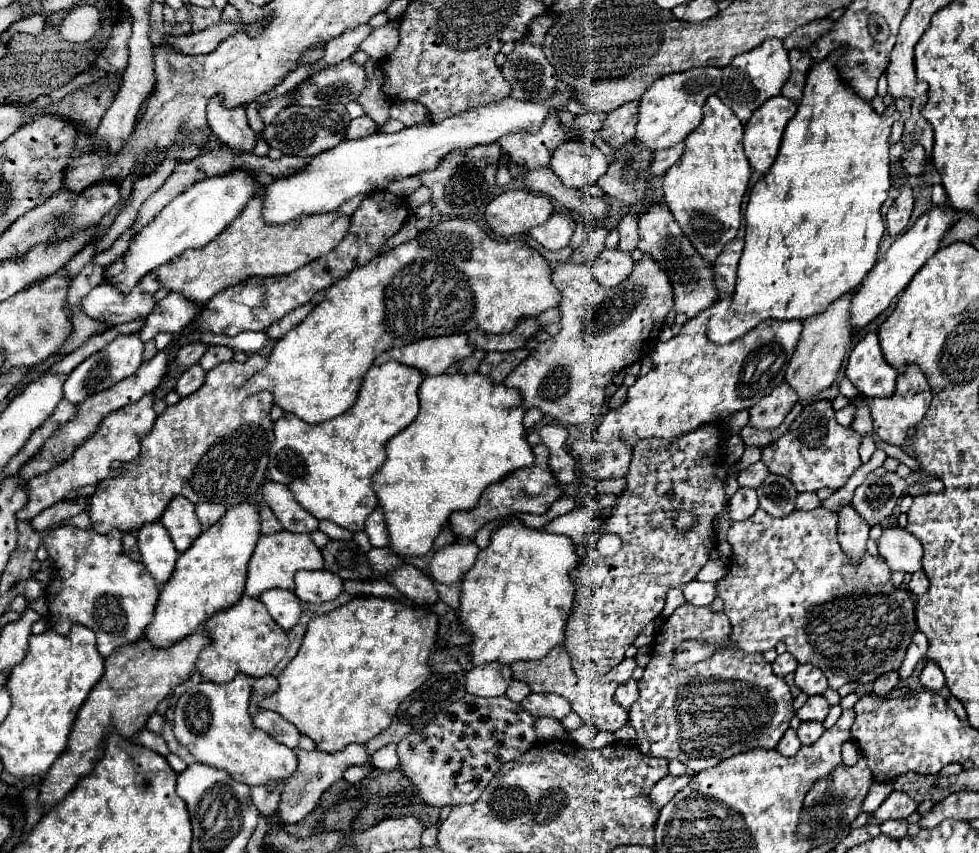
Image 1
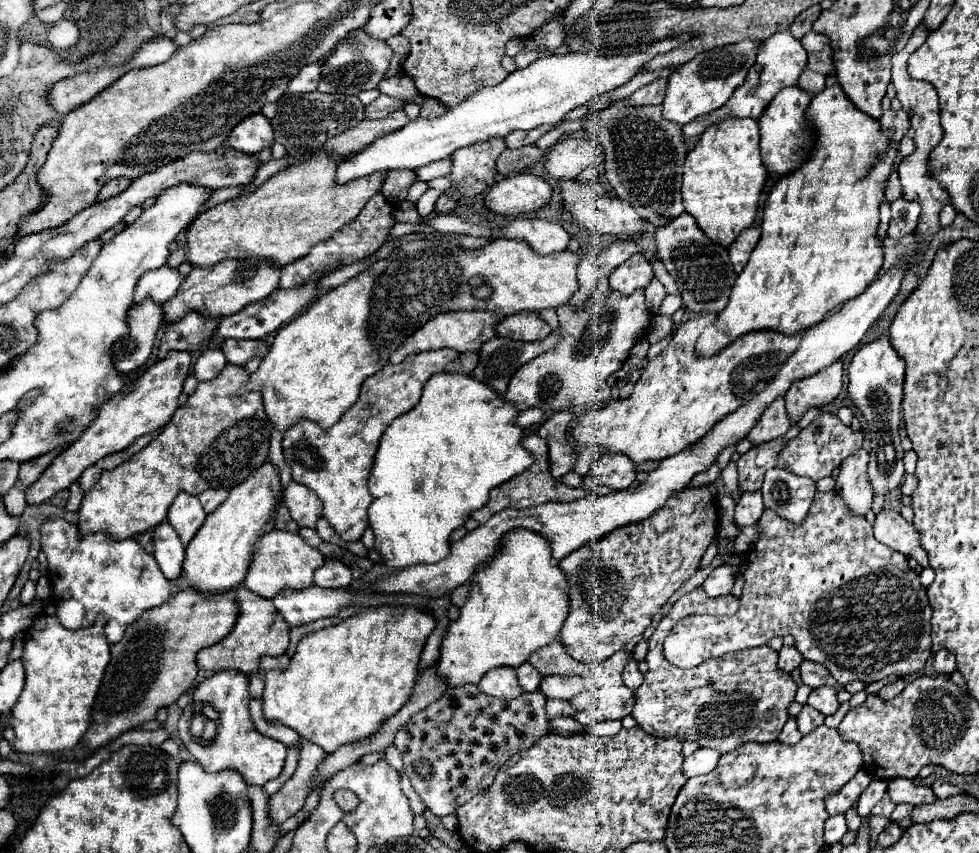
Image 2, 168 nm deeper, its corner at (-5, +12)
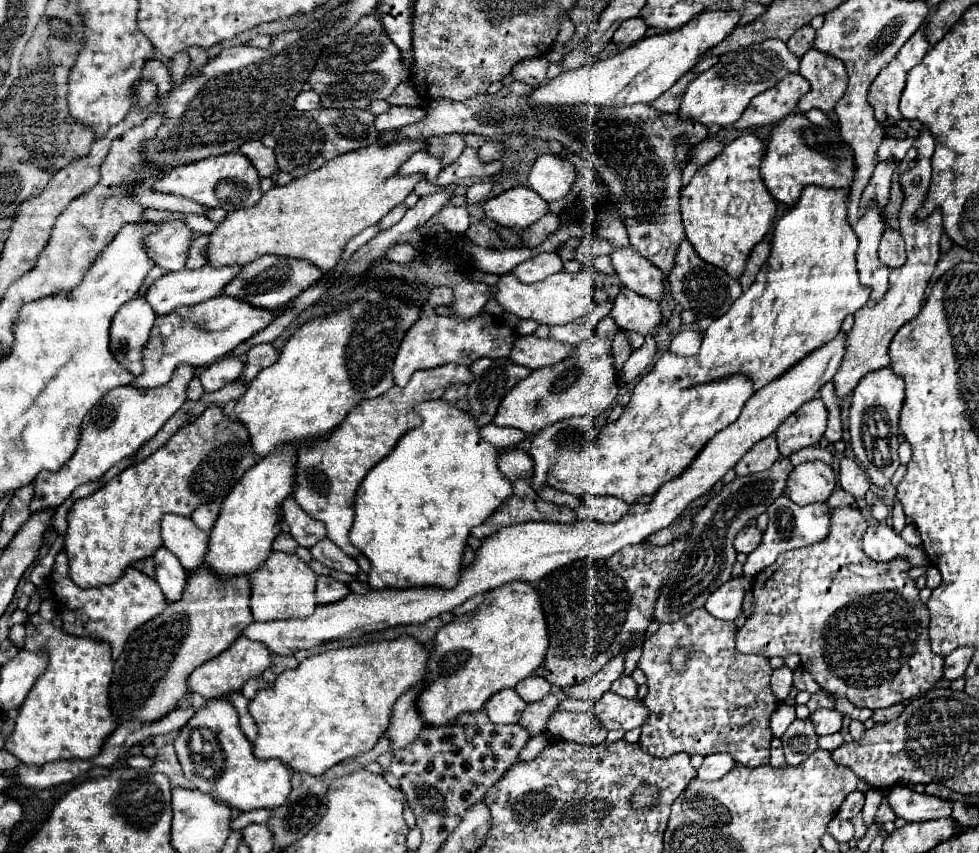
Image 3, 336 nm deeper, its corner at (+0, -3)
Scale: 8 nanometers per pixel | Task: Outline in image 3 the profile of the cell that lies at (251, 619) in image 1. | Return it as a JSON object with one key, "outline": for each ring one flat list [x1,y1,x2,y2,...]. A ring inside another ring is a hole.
{"outline":[[241,635,219,657,215,657,215,659,199,665,189,675,189,691,191,693,199,693,205,699,215,699,215,697,223,697,229,691,237,691,237,689,241,689,245,685,247,679,261,675,265,669,269,669,273,665,271,655,273,653,269,651,269,647,265,643,257,643,257,641,251,641,245,635]]}

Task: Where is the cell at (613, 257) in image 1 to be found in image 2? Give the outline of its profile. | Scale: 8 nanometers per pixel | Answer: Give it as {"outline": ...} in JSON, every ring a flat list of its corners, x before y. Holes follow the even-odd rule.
{"outline":[[634,254,612,272,610,288,622,292,624,296,630,296,640,288,644,290,652,278,654,278,654,270,650,262,642,254]]}

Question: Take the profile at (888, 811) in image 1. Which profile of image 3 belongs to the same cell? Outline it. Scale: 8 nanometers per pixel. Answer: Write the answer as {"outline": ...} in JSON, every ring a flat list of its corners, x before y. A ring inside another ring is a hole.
{"outline":[[897,785,889,791,887,801,893,813,905,821,931,821,941,817,951,817,951,803,939,797,917,793,909,787]]}

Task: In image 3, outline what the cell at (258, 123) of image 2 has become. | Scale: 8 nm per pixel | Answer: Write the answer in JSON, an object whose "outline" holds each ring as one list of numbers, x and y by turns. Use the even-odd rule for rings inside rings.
{"outline":[[247,141,239,147,239,153,243,153,257,169,261,177,269,177,277,171,277,161,273,155,273,149,265,147,261,141]]}

